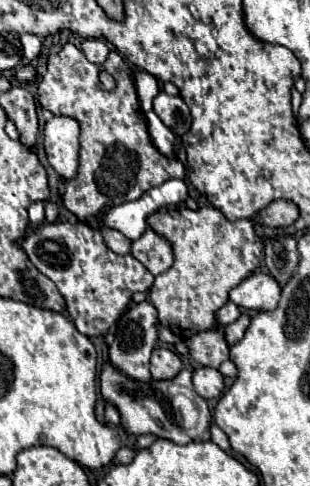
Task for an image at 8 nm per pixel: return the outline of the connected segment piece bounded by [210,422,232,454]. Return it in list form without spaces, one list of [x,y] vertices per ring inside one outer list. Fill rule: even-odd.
[[[212,422],[212,426],[210,426],[210,432],[212,432],[212,442],[216,444],[216,446],[220,446],[226,454],[232,454],[232,448],[230,448],[230,442],[228,442],[228,436]]]

